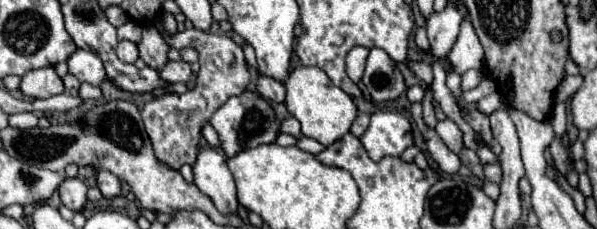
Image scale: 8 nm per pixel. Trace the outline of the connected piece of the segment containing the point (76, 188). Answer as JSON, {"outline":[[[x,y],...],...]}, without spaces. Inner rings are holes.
{"outline":[[[65,178],[59,186],[59,196],[69,210],[79,212],[87,202],[87,186],[79,178]]]}

